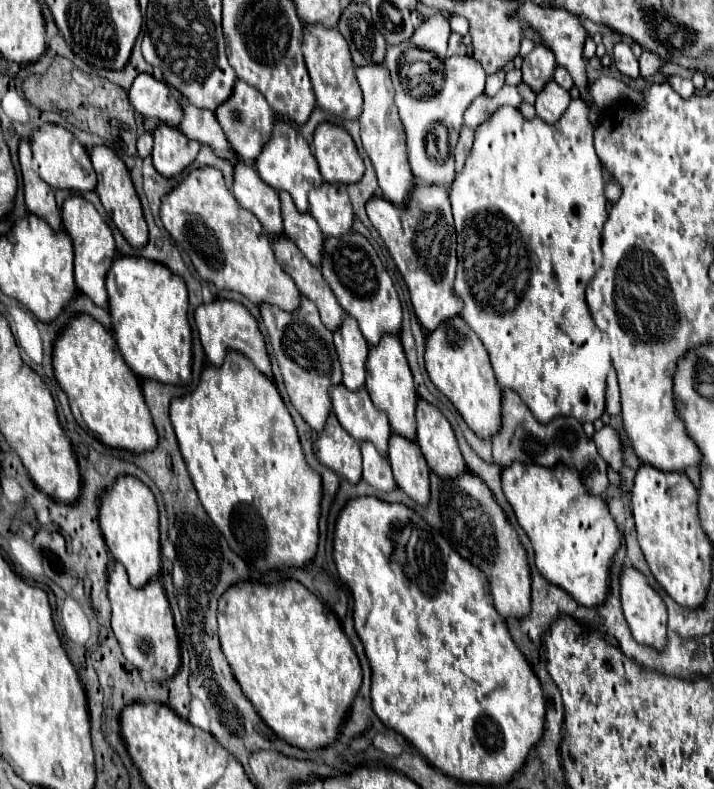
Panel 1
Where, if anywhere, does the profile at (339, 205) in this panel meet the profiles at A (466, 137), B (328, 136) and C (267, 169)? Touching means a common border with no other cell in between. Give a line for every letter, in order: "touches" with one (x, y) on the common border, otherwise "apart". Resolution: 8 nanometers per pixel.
A: apart
B: touches (336, 182)
C: touches (308, 195)

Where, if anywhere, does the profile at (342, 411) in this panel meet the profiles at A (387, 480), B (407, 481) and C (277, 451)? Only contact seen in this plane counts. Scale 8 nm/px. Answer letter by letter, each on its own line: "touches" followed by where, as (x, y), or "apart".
A: touches (375, 447)
B: touches (388, 445)
C: apart

